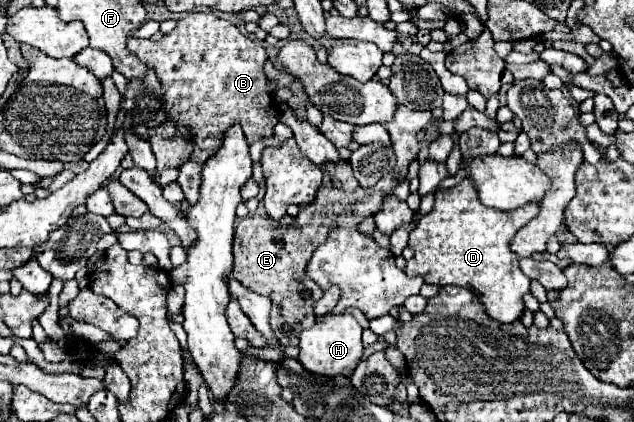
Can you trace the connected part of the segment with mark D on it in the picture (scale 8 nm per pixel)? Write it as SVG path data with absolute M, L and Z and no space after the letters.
M464 178L460 184L456 184L452 188L438 190L434 194L434 198L436 198L436 202L434 202L432 212L424 214L420 218L418 226L410 232L408 246L414 250L414 258L408 260L406 274L408 276L422 276L426 284L436 284L436 286L454 284L454 286L470 288L472 292L478 294L488 316L492 316L494 320L498 320L502 324L518 320L524 312L522 298L524 298L524 294L530 292L530 280L520 270L520 256L510 250L510 242L512 242L512 236L538 214L540 204L528 204L528 206L516 208L512 212L500 212L494 208L486 208L478 200L476 186L470 178Z

